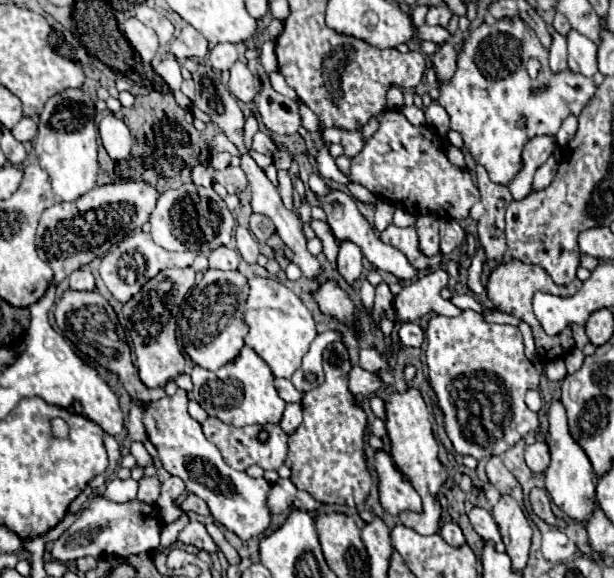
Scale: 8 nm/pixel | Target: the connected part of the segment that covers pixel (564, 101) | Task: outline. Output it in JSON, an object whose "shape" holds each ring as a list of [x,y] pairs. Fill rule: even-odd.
{"shape":[[[504,18],[504,20],[496,20],[494,24],[482,24],[480,28],[472,30],[470,38],[466,40],[466,44],[458,56],[458,68],[456,68],[452,80],[448,84],[440,86],[438,102],[448,110],[450,120],[452,120],[450,128],[462,134],[464,144],[472,152],[474,160],[488,170],[488,174],[494,182],[508,186],[510,180],[520,170],[520,152],[522,152],[524,144],[534,136],[542,136],[542,134],[552,136],[554,132],[558,132],[562,120],[568,114],[580,114],[580,110],[588,104],[588,100],[594,96],[594,92],[596,92],[596,84],[592,82],[592,78],[574,74],[570,70],[552,74],[548,68],[548,50],[540,44],[534,30],[520,18]],[[530,58],[538,58],[542,64],[542,70],[536,80],[532,80],[526,72],[526,62]],[[534,88],[540,88],[538,96],[532,94]],[[520,116],[526,116],[526,120],[528,120],[526,128],[516,126]]]}

